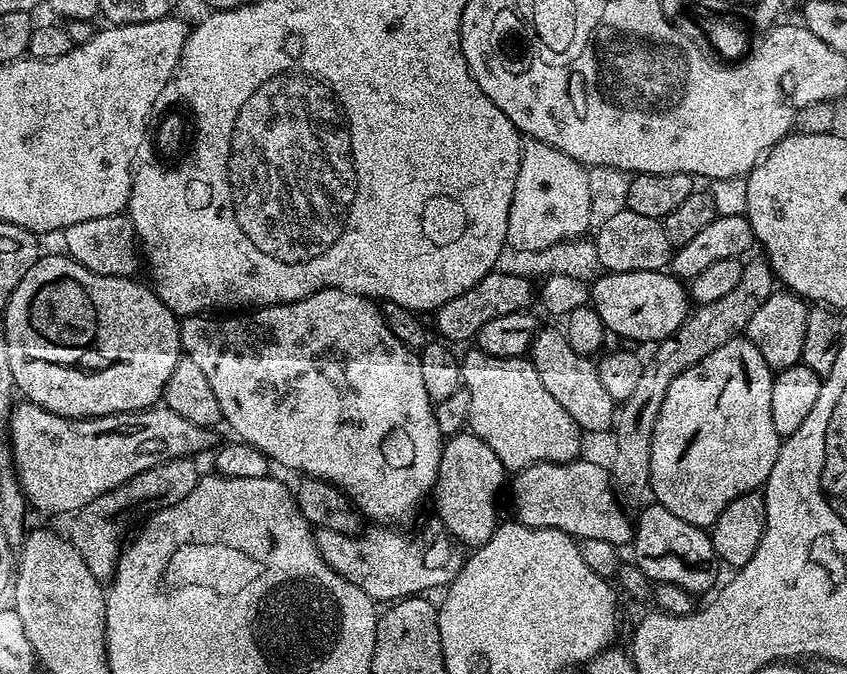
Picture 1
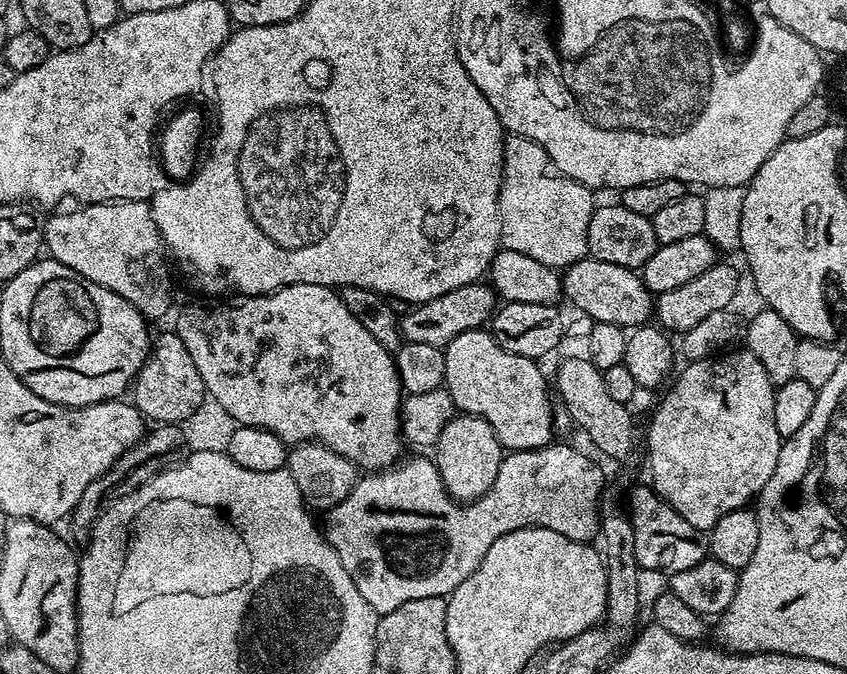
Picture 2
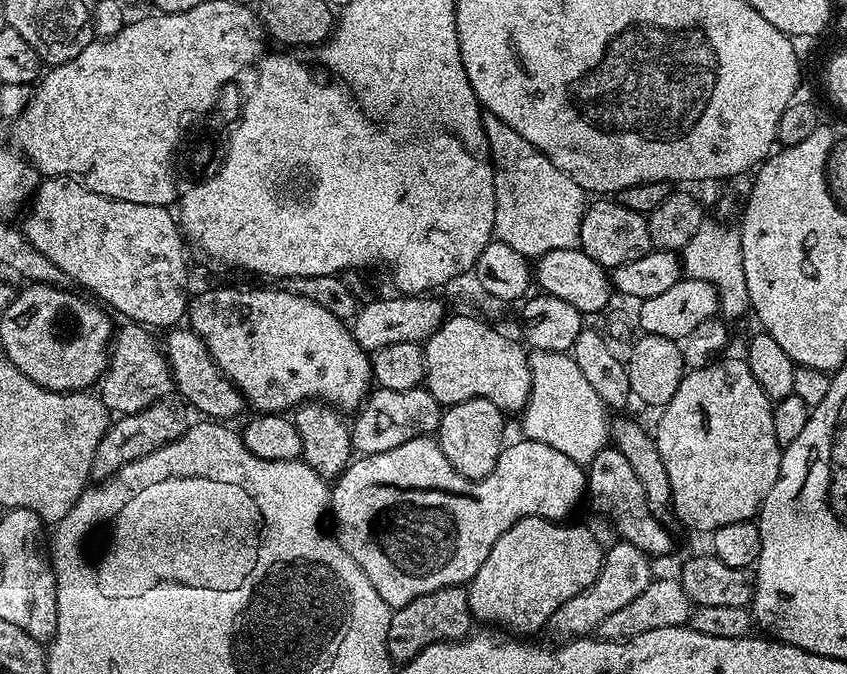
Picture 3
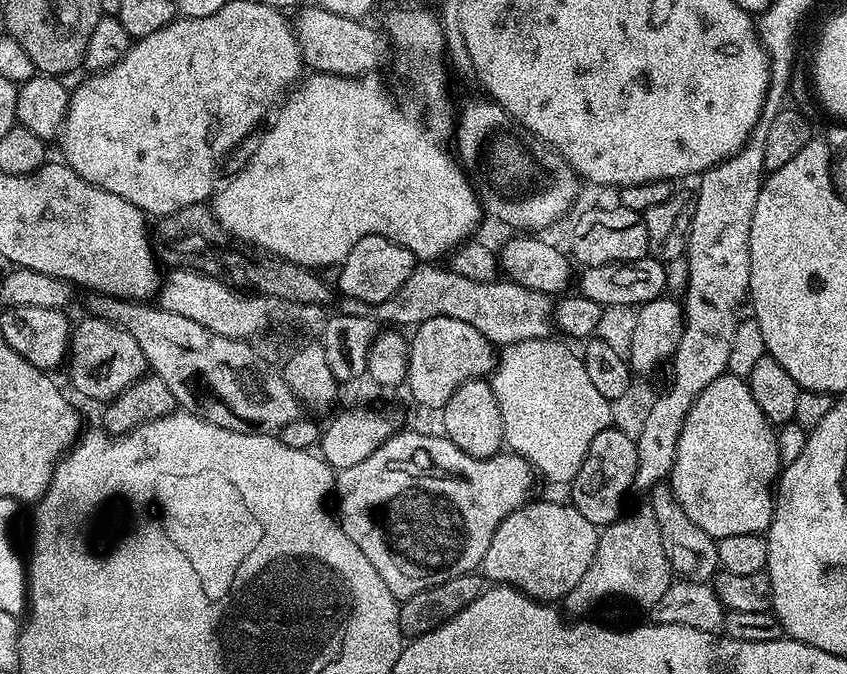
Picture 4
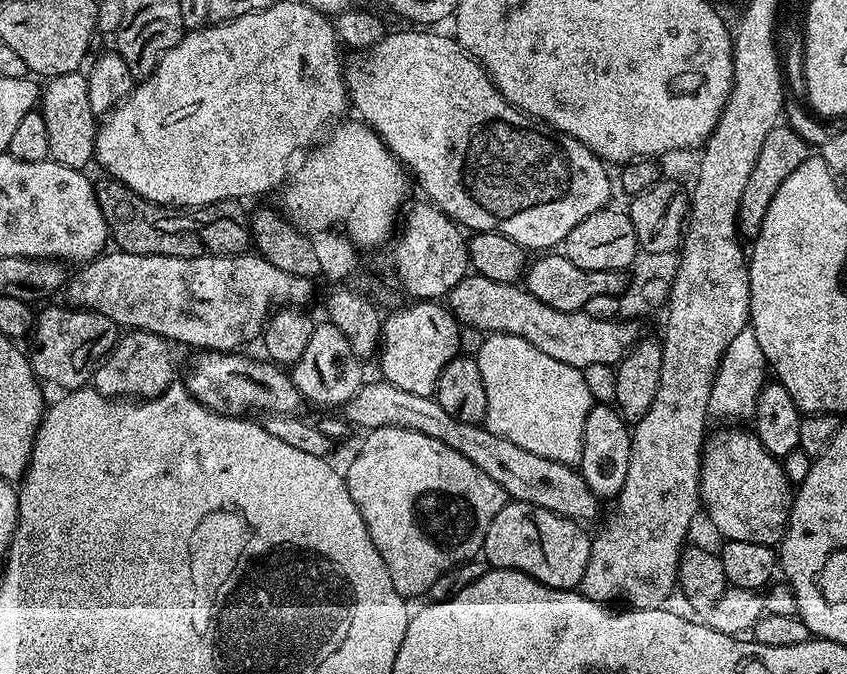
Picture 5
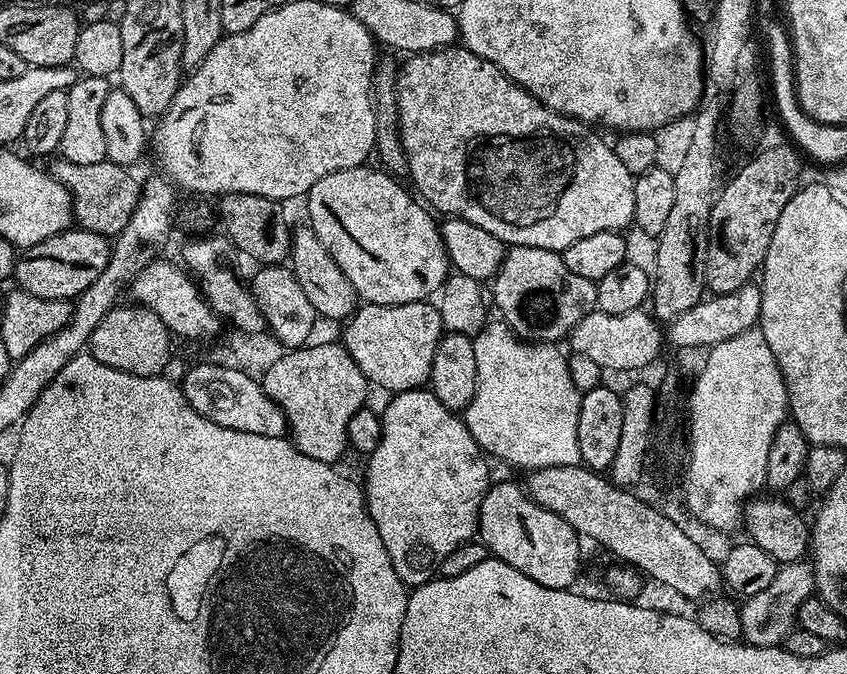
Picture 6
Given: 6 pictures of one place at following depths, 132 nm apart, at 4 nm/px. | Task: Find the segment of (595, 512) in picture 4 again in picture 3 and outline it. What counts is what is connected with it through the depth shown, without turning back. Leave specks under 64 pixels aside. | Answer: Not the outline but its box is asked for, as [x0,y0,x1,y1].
[586,447,672,558]

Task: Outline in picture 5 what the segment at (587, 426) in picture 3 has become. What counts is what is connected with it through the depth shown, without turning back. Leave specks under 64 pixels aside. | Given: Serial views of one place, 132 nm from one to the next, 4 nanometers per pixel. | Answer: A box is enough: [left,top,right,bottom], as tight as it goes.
[474,332,594,466]

